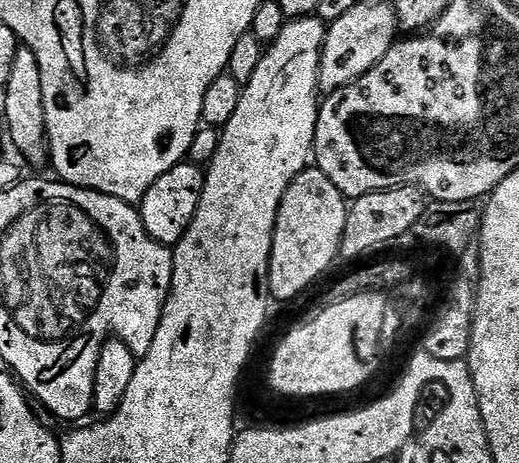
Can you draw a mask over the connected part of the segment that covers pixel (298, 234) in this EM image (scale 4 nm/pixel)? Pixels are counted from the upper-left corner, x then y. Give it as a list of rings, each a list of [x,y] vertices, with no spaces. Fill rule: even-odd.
[[[318,168],[302,170],[289,184],[279,205],[271,245],[271,296],[287,302],[311,286],[339,258],[349,202]]]

